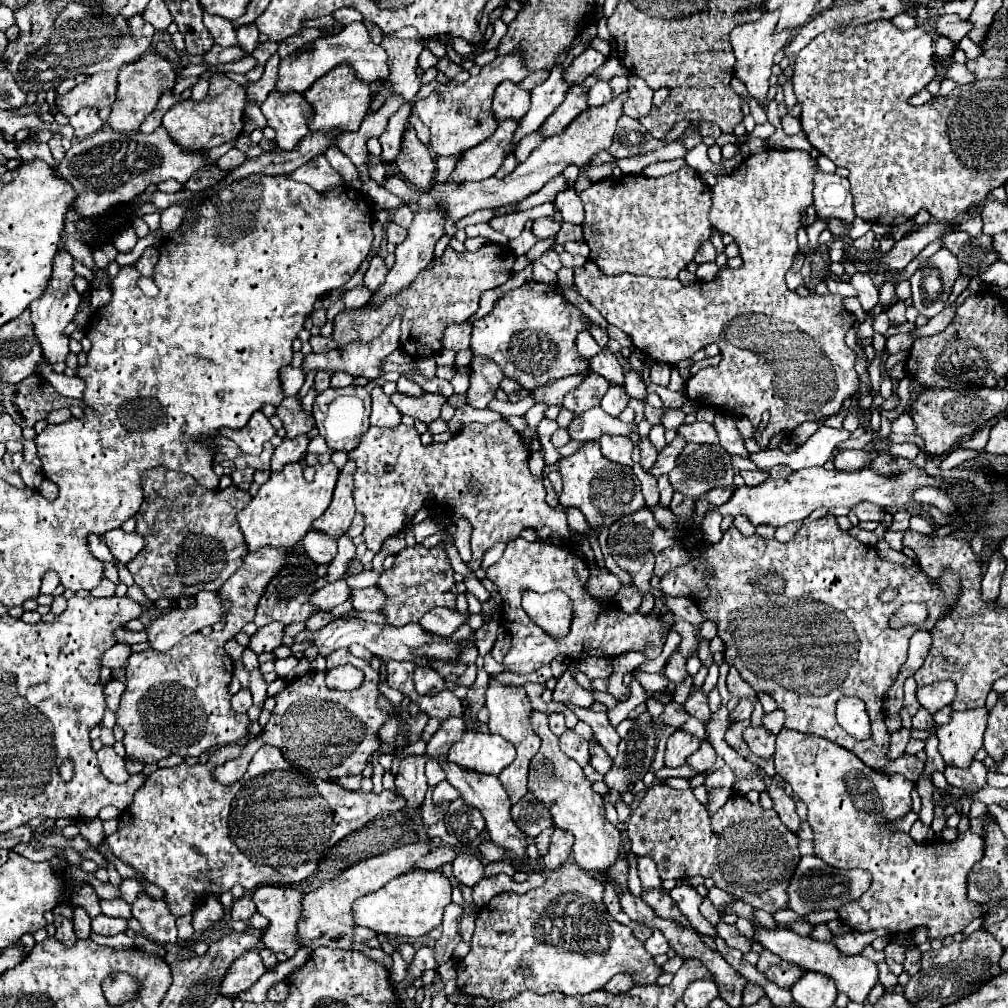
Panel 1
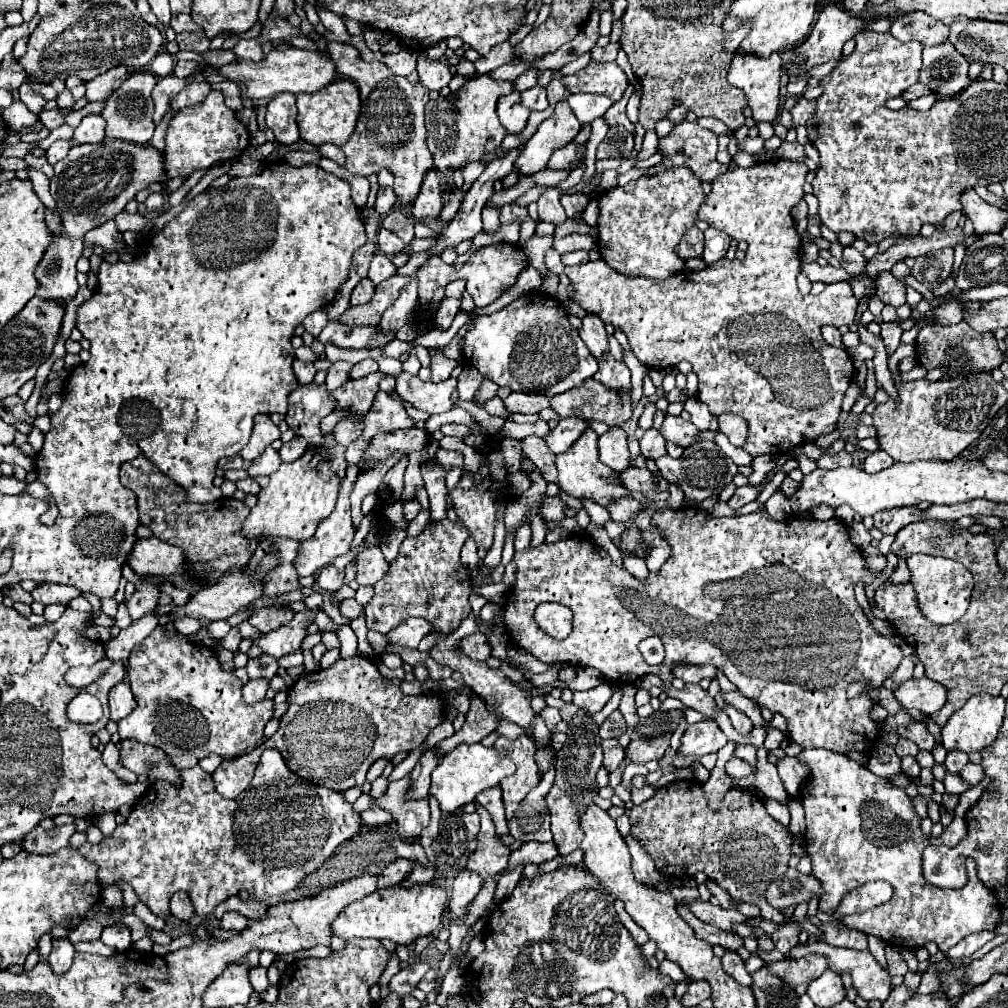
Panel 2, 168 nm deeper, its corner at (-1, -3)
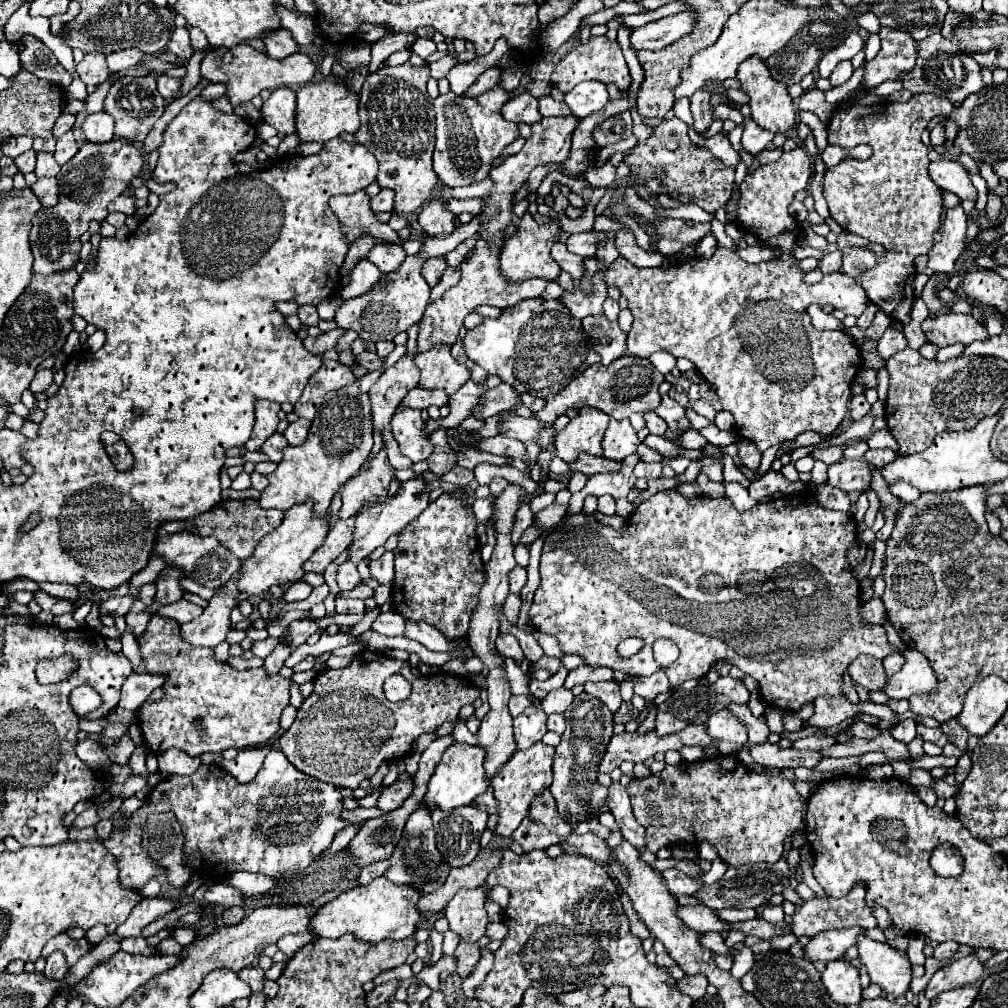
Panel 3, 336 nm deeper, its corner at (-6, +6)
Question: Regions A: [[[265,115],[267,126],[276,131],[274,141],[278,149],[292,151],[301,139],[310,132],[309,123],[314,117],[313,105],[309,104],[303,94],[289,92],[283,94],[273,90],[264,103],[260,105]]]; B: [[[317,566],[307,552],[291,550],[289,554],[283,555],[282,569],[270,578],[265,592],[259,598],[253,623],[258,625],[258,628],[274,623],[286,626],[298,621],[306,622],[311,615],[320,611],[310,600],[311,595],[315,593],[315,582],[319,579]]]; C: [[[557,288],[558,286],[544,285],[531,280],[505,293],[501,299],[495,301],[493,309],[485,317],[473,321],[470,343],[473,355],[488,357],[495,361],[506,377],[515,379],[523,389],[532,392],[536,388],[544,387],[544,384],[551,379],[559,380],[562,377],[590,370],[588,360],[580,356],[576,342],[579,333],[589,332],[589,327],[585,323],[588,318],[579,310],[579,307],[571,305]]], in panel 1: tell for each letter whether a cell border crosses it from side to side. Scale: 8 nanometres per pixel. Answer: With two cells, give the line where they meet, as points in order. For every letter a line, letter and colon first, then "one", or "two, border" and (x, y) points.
A: one
B: one
C: one

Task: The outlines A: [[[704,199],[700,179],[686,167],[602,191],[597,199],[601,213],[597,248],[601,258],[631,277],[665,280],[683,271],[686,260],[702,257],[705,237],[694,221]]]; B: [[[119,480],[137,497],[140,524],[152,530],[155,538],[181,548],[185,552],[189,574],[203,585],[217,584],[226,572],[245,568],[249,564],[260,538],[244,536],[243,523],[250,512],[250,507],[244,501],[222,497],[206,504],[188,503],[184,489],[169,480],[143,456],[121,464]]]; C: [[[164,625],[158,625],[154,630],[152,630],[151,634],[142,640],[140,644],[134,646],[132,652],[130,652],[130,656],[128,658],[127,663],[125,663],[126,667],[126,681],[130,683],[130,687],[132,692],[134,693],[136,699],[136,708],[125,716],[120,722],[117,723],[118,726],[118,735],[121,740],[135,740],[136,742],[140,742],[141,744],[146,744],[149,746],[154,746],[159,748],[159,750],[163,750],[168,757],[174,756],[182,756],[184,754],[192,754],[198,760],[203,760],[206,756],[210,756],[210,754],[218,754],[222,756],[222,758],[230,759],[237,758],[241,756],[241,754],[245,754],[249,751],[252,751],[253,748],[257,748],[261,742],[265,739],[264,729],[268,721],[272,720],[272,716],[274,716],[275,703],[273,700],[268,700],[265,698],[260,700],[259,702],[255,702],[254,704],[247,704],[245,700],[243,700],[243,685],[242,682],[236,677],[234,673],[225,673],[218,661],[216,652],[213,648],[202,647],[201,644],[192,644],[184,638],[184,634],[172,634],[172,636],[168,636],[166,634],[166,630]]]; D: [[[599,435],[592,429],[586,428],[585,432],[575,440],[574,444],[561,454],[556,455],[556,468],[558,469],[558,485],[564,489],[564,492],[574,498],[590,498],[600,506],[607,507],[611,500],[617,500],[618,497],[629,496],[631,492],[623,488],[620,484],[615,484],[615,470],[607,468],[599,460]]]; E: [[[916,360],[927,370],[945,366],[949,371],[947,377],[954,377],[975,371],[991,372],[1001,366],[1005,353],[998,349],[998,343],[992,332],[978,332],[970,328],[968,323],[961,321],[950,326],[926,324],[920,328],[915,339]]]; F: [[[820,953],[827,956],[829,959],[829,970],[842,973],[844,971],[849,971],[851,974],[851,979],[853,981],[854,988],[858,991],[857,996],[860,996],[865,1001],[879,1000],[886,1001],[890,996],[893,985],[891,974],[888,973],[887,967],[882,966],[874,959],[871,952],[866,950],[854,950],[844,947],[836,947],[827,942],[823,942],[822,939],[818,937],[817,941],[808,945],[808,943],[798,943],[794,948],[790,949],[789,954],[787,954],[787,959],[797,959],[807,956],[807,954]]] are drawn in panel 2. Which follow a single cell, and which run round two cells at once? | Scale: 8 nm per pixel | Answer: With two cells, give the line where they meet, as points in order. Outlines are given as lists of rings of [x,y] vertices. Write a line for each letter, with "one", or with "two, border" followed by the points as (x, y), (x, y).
A: two, border (694, 225), (688, 227), (683, 232), (675, 245), (675, 253), (684, 261)
B: one
C: one
D: one
E: one
F: one

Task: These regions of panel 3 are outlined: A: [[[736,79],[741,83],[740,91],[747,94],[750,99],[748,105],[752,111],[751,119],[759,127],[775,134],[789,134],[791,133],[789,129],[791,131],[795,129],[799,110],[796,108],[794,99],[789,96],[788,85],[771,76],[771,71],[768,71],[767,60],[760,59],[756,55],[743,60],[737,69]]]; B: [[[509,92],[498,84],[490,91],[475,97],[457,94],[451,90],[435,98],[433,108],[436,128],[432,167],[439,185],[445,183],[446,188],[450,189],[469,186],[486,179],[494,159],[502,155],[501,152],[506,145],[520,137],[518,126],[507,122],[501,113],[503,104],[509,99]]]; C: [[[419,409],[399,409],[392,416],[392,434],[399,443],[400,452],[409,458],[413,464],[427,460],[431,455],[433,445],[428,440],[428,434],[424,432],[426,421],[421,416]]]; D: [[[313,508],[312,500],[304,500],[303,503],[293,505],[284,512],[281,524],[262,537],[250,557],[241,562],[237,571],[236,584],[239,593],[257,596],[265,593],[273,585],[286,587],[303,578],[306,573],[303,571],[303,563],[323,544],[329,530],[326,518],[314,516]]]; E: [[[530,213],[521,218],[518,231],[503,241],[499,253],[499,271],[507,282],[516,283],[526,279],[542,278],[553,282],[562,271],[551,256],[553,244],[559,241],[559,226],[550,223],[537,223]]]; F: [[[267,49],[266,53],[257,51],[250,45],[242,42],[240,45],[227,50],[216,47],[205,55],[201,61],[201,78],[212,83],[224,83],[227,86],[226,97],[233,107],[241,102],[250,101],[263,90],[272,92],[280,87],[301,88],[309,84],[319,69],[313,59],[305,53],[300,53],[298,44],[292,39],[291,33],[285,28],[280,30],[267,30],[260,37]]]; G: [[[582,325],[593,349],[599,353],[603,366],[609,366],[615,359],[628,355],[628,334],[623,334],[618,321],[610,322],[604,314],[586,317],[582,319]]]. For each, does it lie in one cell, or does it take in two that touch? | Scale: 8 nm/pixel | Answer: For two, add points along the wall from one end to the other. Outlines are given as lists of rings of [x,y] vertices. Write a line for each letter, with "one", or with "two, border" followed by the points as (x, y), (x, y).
A: one
B: one
C: one
D: one
E: one
F: two, border (298, 52), (295, 51), (282, 58), (273, 58), (265, 54)
G: one

